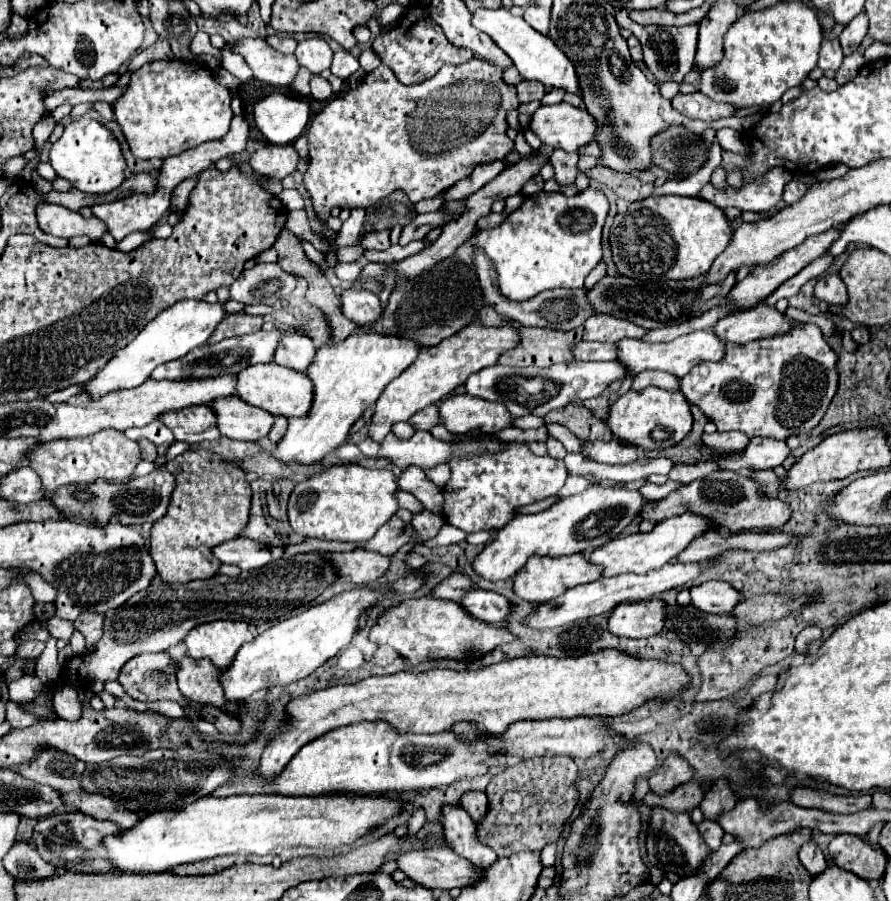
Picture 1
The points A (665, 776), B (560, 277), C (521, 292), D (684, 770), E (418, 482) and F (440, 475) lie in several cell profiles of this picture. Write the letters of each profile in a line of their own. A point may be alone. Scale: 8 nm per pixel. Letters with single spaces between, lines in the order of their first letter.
A D
B C
E
F

